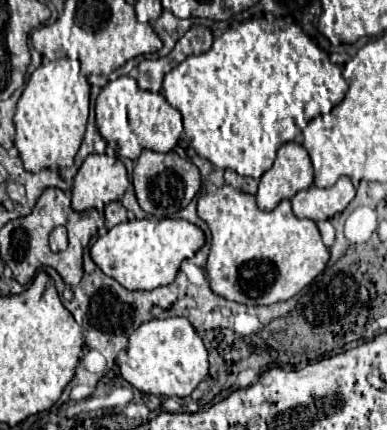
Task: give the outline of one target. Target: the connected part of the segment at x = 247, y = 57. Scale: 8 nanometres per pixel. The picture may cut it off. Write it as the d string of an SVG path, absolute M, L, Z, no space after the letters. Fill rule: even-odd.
M252 18L241 22L239 28L229 29L215 38L211 50L185 58L163 80L163 94L181 112L191 148L201 158L213 162L213 166L231 168L255 180L273 166L281 144L297 140L311 118L331 112L331 106L332 109L337 106L345 92L347 82L341 76L341 68L297 24L287 24L281 18Z

